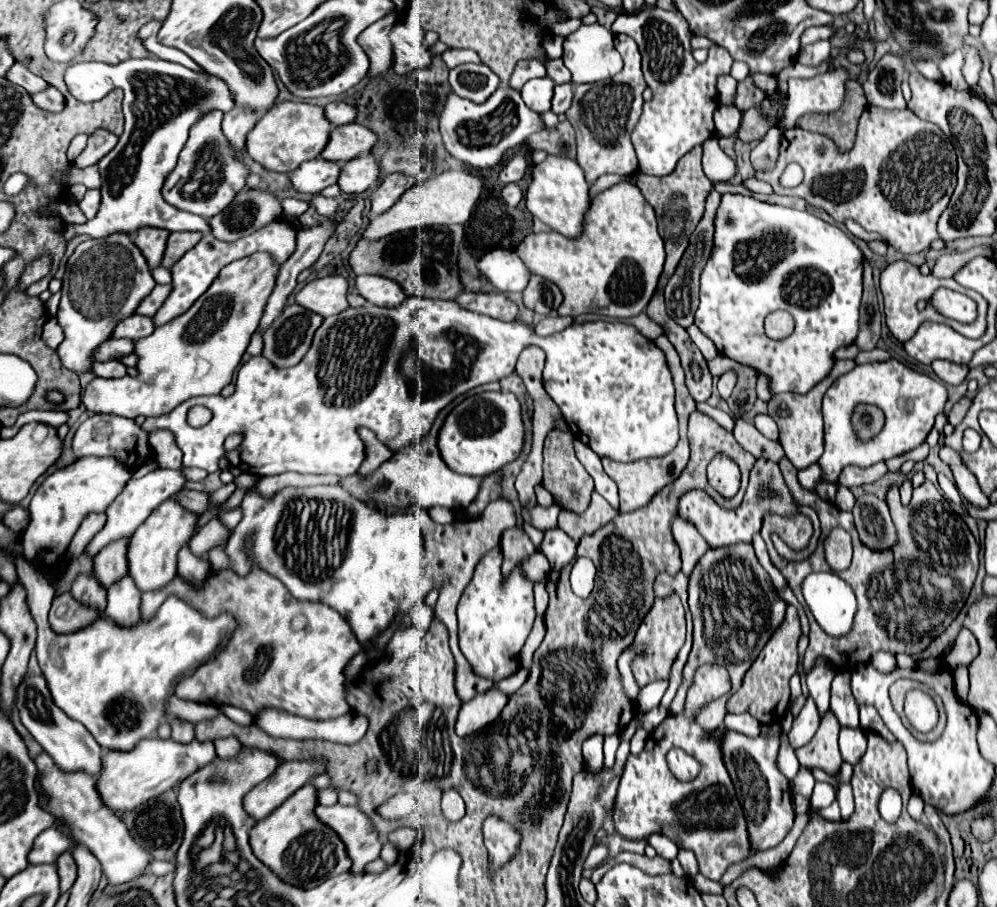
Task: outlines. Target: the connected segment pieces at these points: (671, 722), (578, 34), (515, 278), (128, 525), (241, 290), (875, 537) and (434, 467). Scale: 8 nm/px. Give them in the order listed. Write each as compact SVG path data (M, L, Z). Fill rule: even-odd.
M703 664L689 686L685 710L681 714L669 714L655 732L651 732L645 750L639 756L627 758L613 806L613 826L619 836L627 840L645 840L651 834L663 834L679 848L693 850L701 874L709 880L719 880L731 864L751 854L743 810L721 752L721 736L727 730L717 728L707 732L695 722L695 716L703 706L729 690L731 680L727 668L721 664ZM671 748L683 748L693 758L699 758L703 768L695 780L681 782L669 772L665 754Z
M601 24L579 26L573 34L569 34L563 42L563 62L571 70L575 84L607 80L613 78L623 68L623 60L613 46L613 32L603 28Z
M489 250L477 262L477 268L481 276L485 276L499 292L523 292L527 286L529 270L519 260L519 256L515 256L515 250Z
M155 470L139 480L131 480L125 490L119 494L119 498L107 508L107 524L103 530L99 530L93 540L85 546L85 554L87 556L95 556L95 552L99 552L107 542L119 540L119 538L127 538L131 536L131 532L167 498L171 498L171 494L175 494L179 488L185 486L185 478L175 472L175 470Z
M255 252L247 258L227 264L227 268L219 272L211 288L183 316L179 316L179 320L171 320L171 324L165 324L163 328L155 328L151 336L145 336L135 342L135 354L139 358L137 376L123 376L115 380L93 378L85 386L83 390L85 408L93 414L115 414L123 418L135 418L135 416L149 418L149 416L169 414L173 408L177 408L179 404L183 404L185 400L193 396L219 394L231 382L233 372L237 364L241 362L253 332L259 326L267 298L273 292L277 272L279 272L279 264L275 264L275 258L267 252Z
M873 494L859 496L853 508L859 538L867 548L875 552L891 550L897 544L895 526L893 526L891 514L885 516L885 508L887 508L887 502Z
M435 420L431 430L425 436L415 440L415 444L409 444L397 450L371 476L363 478L359 474L351 474L341 478L341 486L347 492L351 492L357 500L373 508L407 508L411 504L419 504L423 510L429 510L433 506L443 506L449 510L465 508L475 500L481 486L481 478L461 476L449 470L449 466L441 460L437 450L439 426L441 426L441 420Z

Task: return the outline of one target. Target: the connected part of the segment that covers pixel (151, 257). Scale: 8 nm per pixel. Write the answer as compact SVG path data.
M139 228L133 234L133 242L139 246L139 250L143 252L143 256L149 262L149 268L157 268L159 260L163 258L165 252L165 242L167 242L169 232L161 230L161 228Z

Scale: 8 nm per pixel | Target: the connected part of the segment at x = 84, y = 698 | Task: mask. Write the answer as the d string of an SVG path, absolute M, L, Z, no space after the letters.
M23 556L15 558L15 566L17 566L17 576L27 590L31 614L37 622L39 636L37 636L35 654L39 658L39 666L47 680L51 698L55 706L59 706L71 720L81 722L97 740L97 744L105 750L129 752L139 740L155 736L157 726L165 718L165 700L173 696L175 684L183 676L199 668L199 664L219 654L219 650L227 644L229 636L233 634L233 628L237 628L237 620L229 614L217 618L205 618L189 604L183 604L177 596L169 596L153 620L139 622L135 628L119 628L109 618L103 618L103 620L95 620L89 628L83 628L75 634L59 636L51 632L47 624L47 612L51 606L49 592L53 592L53 586L43 578L37 566L27 562Z

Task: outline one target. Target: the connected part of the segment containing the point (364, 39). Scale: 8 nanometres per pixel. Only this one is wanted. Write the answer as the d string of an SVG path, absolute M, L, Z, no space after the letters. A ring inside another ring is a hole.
M393 10L391 14L383 16L375 24L371 24L363 36L359 36L359 44L363 44L369 60L371 60L371 76L377 76L385 70L391 68L393 64L393 52L391 52L391 42L389 42L389 30L397 22L397 12Z

